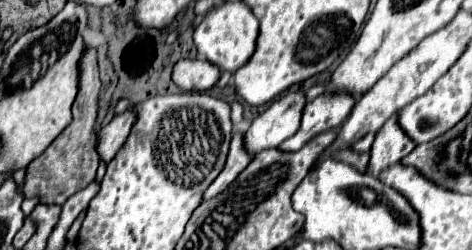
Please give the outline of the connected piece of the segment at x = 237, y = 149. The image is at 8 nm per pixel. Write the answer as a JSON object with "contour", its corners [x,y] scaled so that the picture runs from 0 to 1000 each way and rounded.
{"contour":[[[496,528],[492,536],[492,576],[487,576],[487,608],[483,608],[483,640],[479,640],[479,664],[475,680],[462,696],[462,712],[441,744],[436,776],[432,776],[432,800],[441,792],[453,792],[458,776],[475,768],[475,752],[487,744],[487,728],[534,648],[534,624],[521,608],[517,592],[517,560],[513,560],[513,528]]]}

